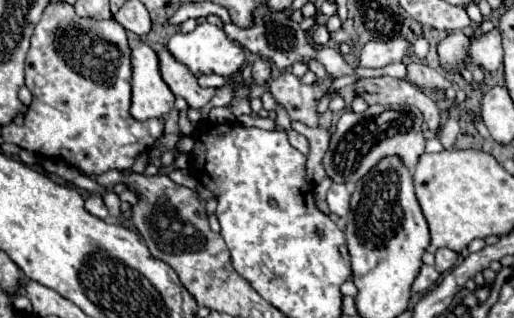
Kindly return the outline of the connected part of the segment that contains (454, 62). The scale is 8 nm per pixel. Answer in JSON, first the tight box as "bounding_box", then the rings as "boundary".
{"bounding_box":[438,31,468,71],"boundary":[[[454,31],[450,37],[446,37],[442,43],[438,43],[438,55],[440,55],[440,63],[442,67],[446,67],[448,71],[460,71],[464,65],[464,57],[466,57],[466,47],[468,47],[468,37],[462,31]]]}

